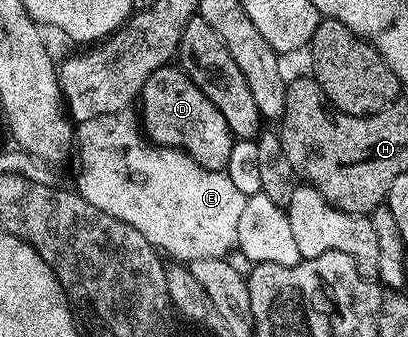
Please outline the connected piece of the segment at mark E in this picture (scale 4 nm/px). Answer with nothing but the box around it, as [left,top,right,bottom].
[76,112,246,261]

